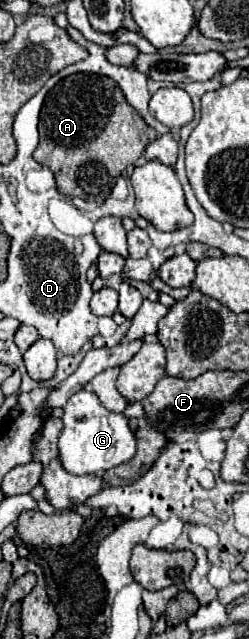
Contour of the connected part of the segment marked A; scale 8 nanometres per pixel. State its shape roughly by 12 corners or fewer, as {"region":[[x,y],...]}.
{"region":[[108,76],[52,80],[34,158],[102,204],[156,130]]}

